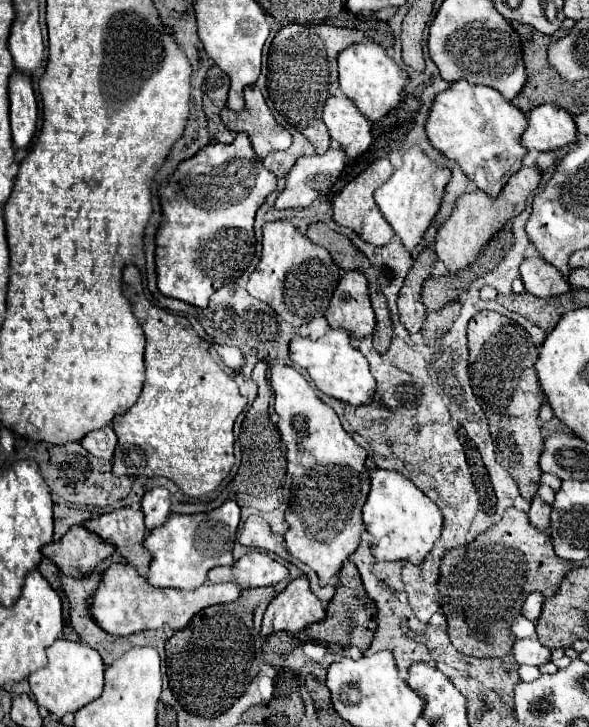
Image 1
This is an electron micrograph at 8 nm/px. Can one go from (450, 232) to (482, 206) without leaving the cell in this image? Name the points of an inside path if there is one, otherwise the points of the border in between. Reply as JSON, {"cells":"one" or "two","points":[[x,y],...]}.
{"cells":"one","points":[[472,226]]}

